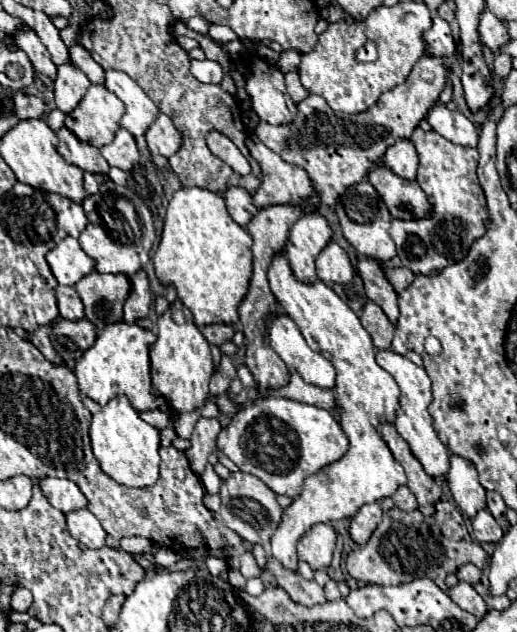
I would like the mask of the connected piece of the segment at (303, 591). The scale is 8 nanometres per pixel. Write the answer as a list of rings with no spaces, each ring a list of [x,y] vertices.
[[[273,556],[267,558],[265,568],[275,576],[279,588],[283,588],[293,602],[303,604],[307,608],[327,602],[325,590],[315,580],[305,580],[299,572],[287,572],[287,568],[283,568],[283,564],[279,564],[279,560],[275,560]]]

